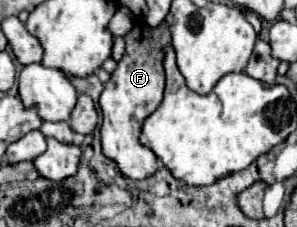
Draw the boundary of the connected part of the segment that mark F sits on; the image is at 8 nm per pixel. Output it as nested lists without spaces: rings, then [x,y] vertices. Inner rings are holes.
[[[137,19],[135,27],[125,35],[125,55],[105,83],[99,97],[103,125],[101,125],[101,145],[103,155],[117,163],[121,175],[129,179],[147,179],[159,169],[157,157],[151,149],[139,143],[139,133],[145,117],[149,117],[163,99],[165,71],[163,71],[163,47],[171,43],[171,33],[165,23],[149,29],[143,19]]]

